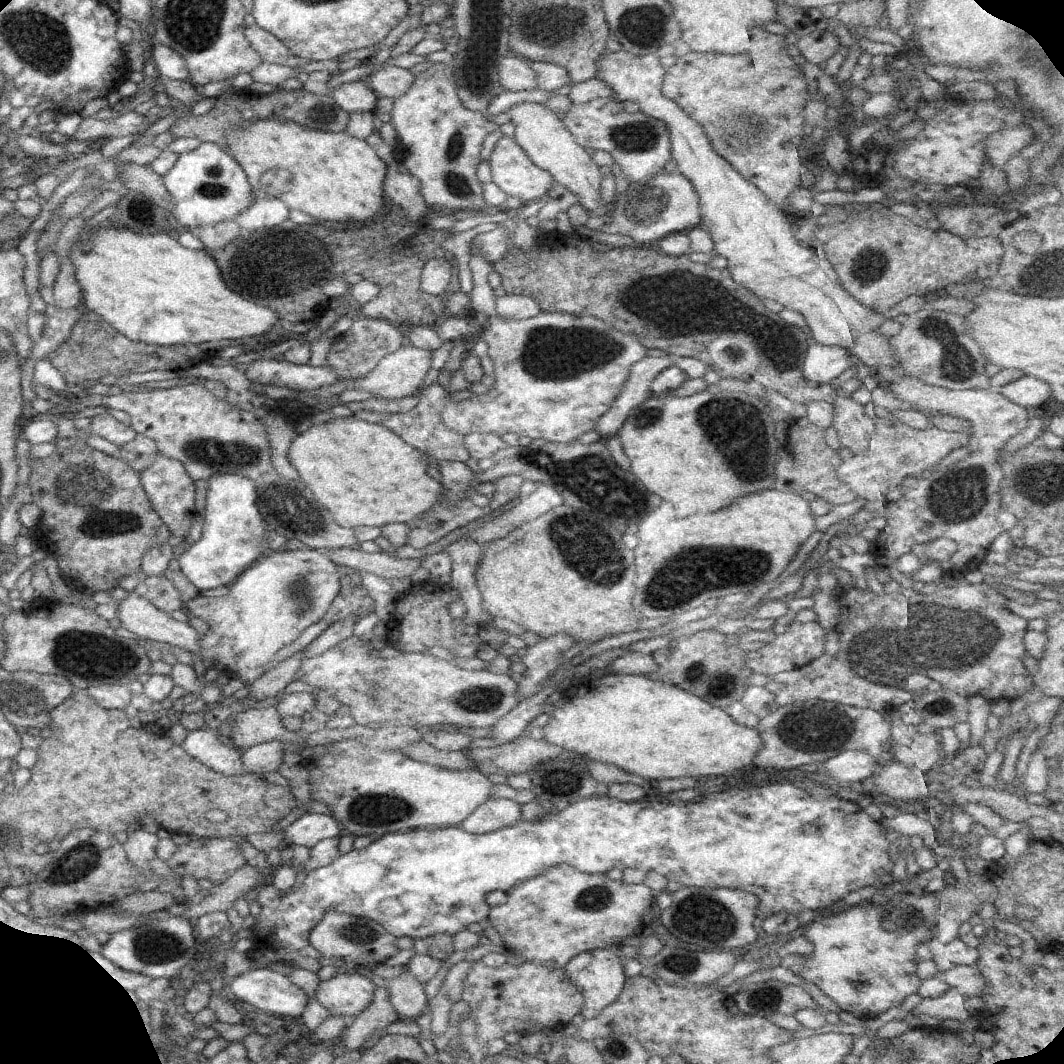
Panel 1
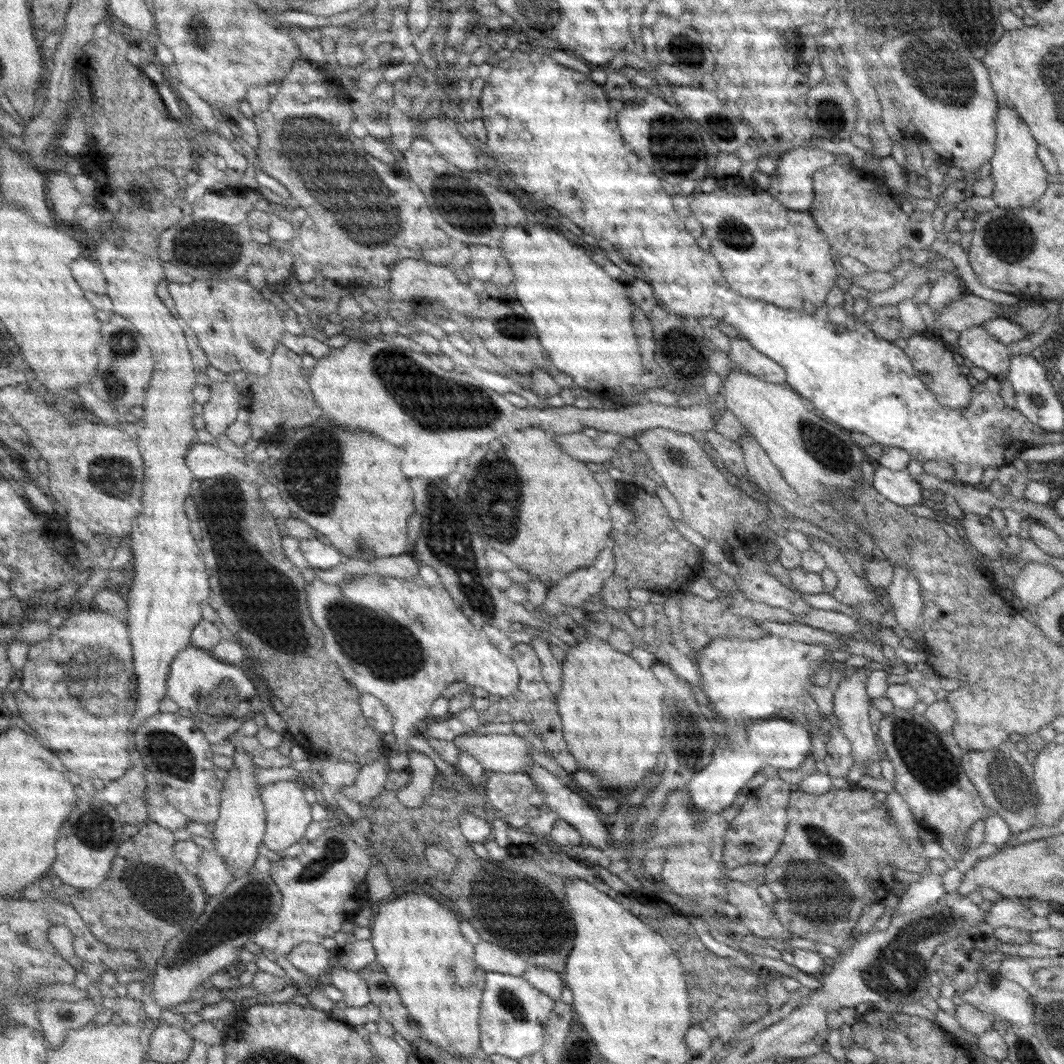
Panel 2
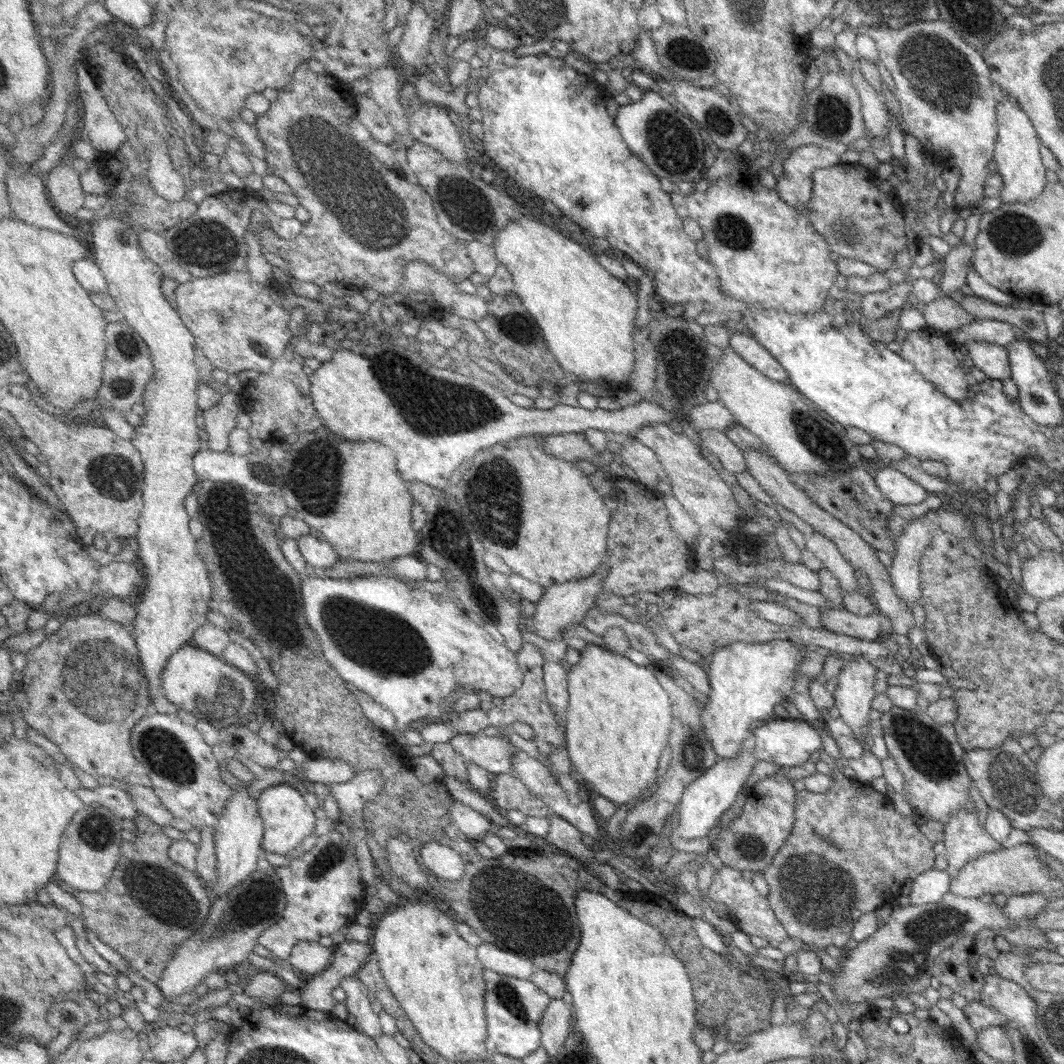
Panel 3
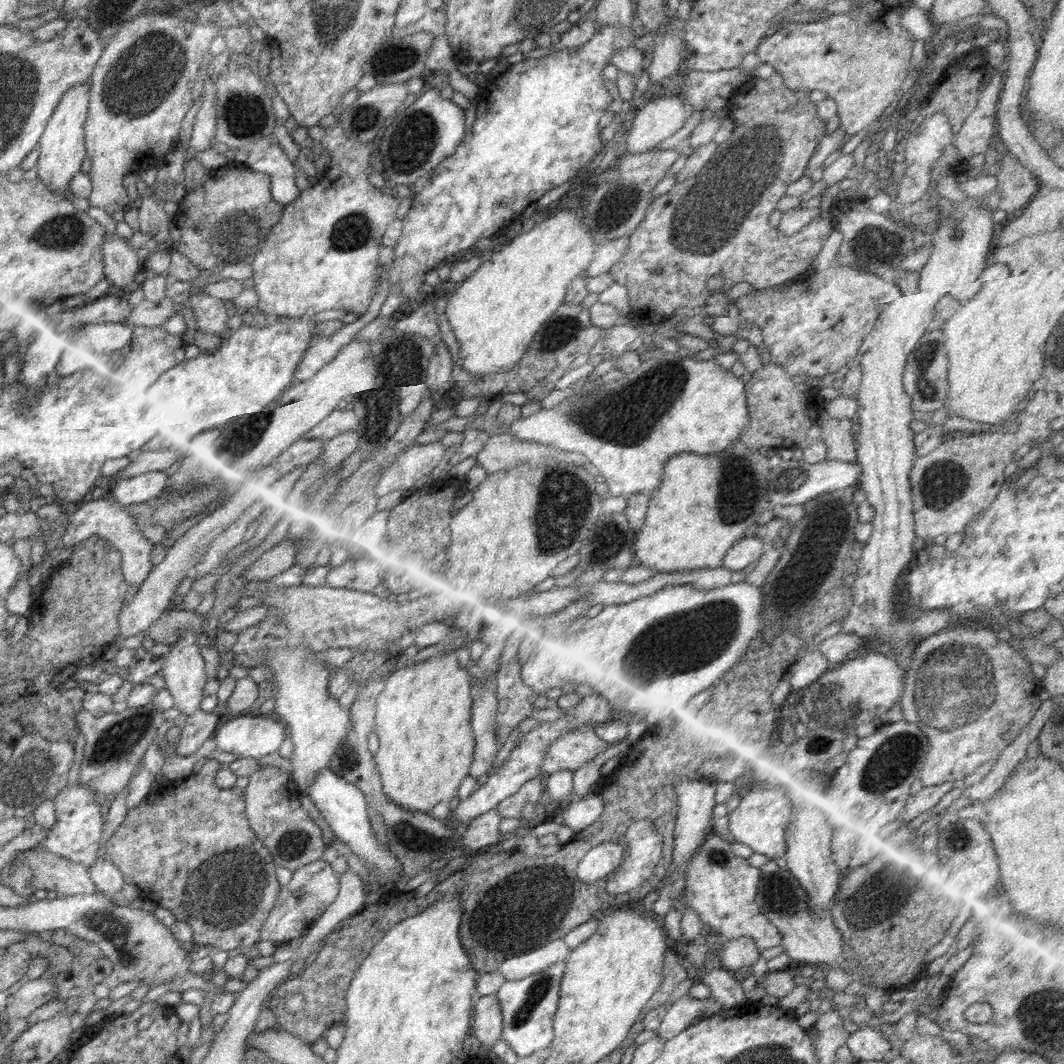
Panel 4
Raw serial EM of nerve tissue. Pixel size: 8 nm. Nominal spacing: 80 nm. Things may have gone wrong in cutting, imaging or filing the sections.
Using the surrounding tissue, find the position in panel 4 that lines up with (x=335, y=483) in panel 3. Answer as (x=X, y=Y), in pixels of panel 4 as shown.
(x=722, y=489)

